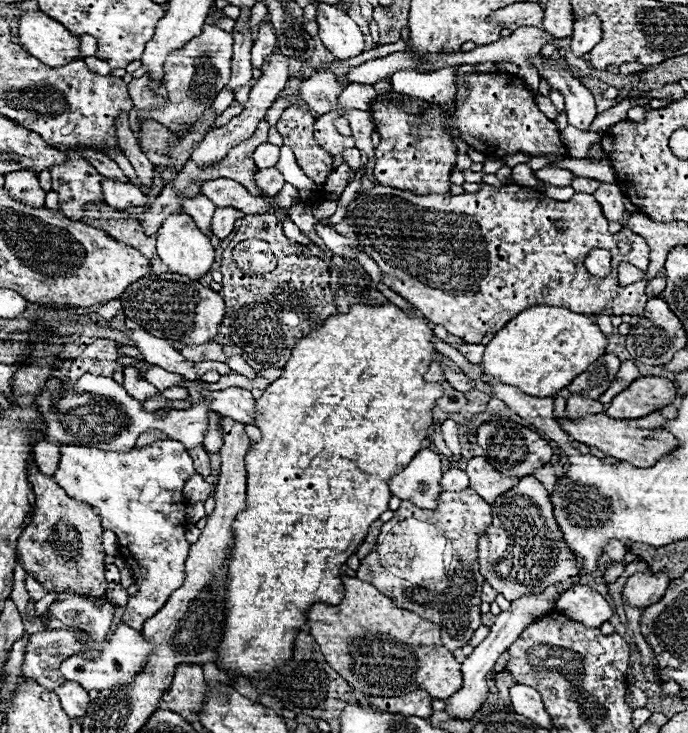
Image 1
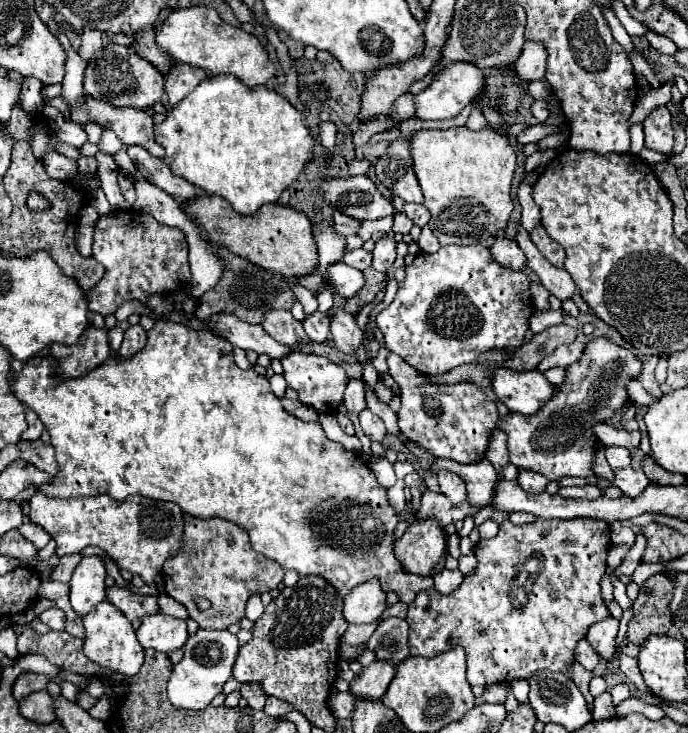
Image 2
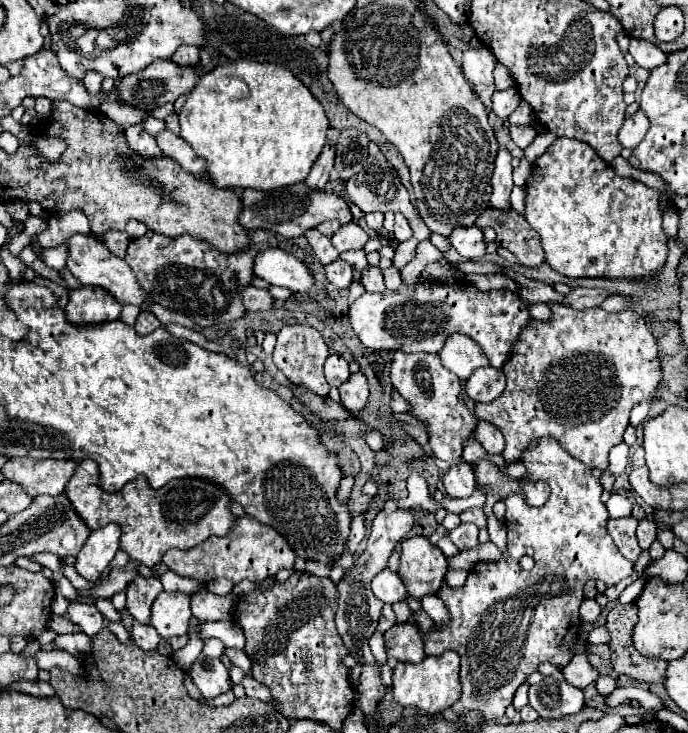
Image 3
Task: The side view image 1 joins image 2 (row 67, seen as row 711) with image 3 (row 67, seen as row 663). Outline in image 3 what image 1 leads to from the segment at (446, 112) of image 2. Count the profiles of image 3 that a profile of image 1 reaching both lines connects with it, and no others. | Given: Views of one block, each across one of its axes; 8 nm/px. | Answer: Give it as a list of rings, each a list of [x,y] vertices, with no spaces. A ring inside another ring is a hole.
[[[488,46],[464,50],[462,68],[464,68],[466,80],[470,80],[472,84],[494,84],[492,72],[496,64],[498,60],[494,56],[494,50]]]

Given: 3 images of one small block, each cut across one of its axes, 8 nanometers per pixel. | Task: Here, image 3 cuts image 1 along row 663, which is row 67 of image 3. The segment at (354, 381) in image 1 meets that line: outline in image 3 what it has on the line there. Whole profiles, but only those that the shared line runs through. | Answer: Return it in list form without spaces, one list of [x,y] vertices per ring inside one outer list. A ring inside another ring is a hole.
[[[238,58],[228,64],[216,66],[212,72],[204,74],[194,92],[190,92],[184,110],[180,112],[180,136],[192,146],[192,150],[206,158],[208,176],[220,188],[256,188],[274,190],[302,182],[314,160],[320,156],[326,134],[328,118],[312,92],[284,66],[270,62],[256,62]]]

